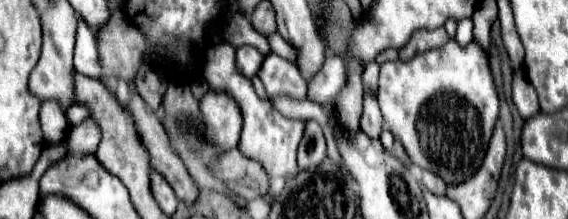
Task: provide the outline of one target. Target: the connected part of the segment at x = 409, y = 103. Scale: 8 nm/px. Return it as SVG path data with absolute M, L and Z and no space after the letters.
M450 40L442 48L416 54L410 62L384 62L380 66L378 102L386 128L392 132L394 138L402 142L410 160L416 166L444 178L446 184L460 184L472 178L474 172L480 168L500 108L488 54L476 40L466 46L460 46L458 42Z

